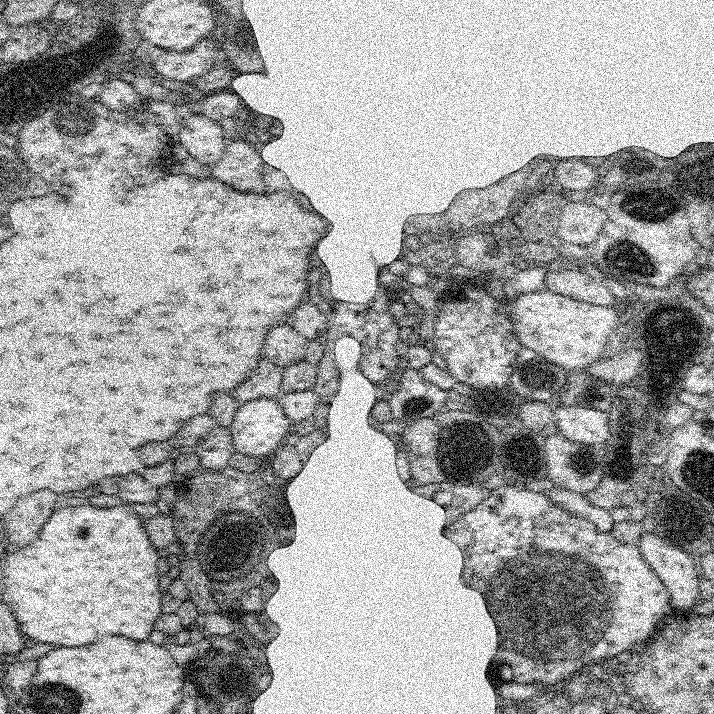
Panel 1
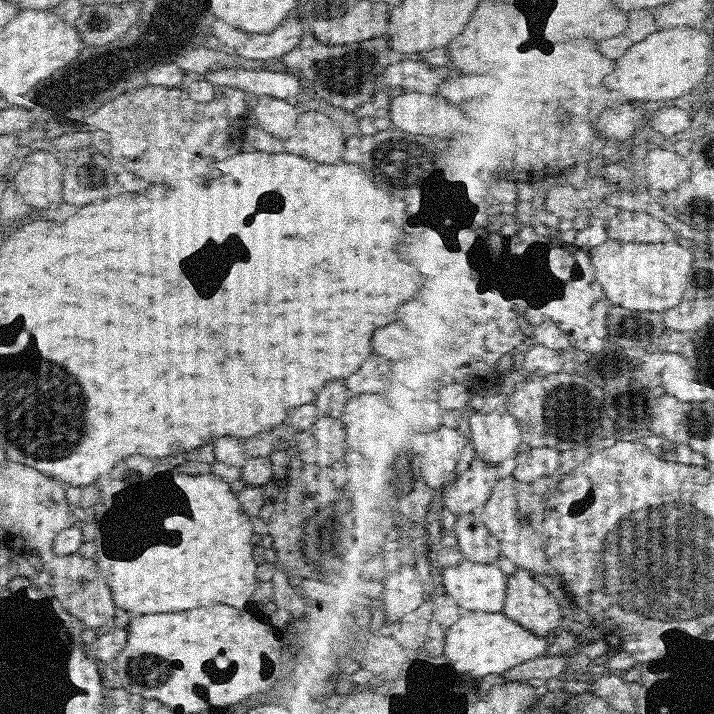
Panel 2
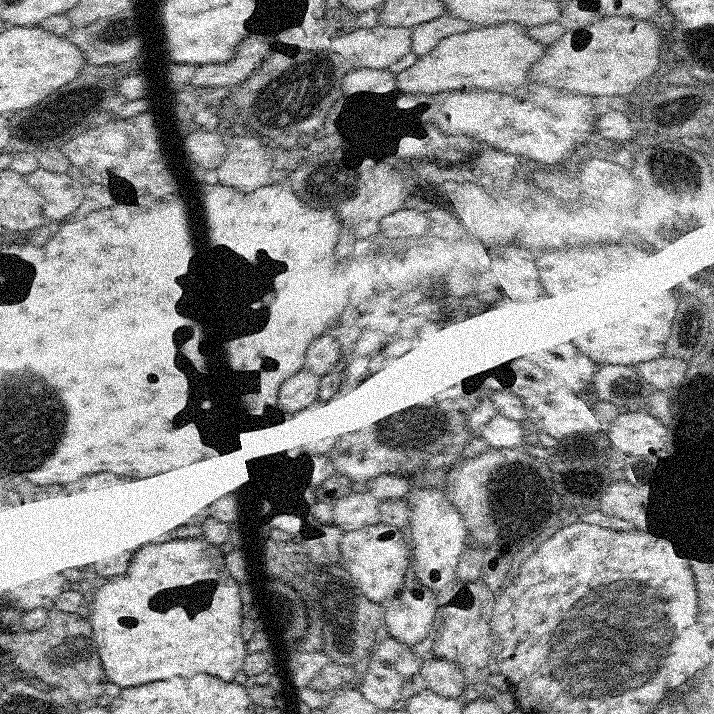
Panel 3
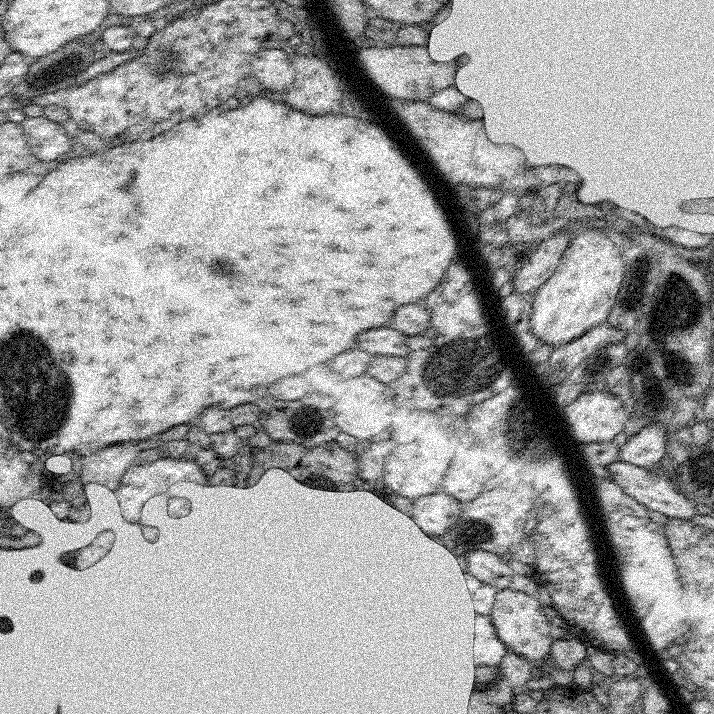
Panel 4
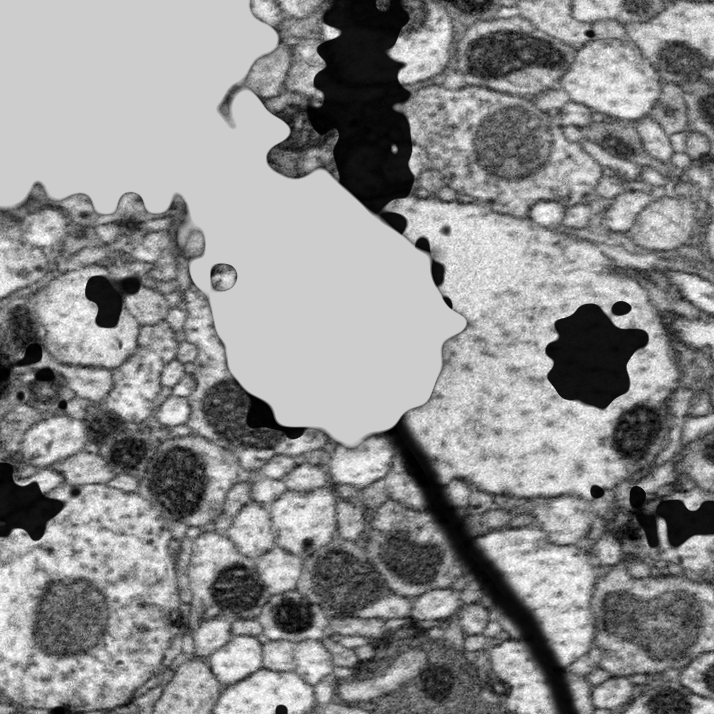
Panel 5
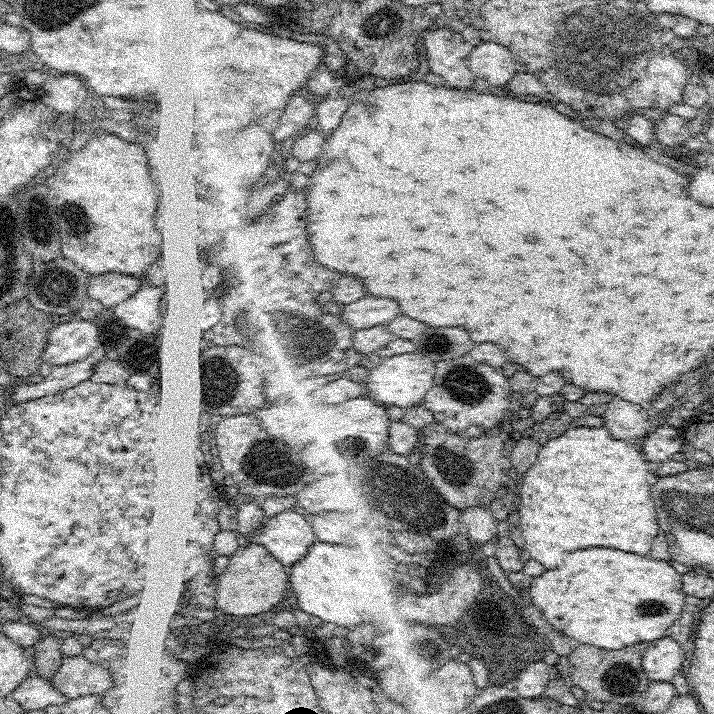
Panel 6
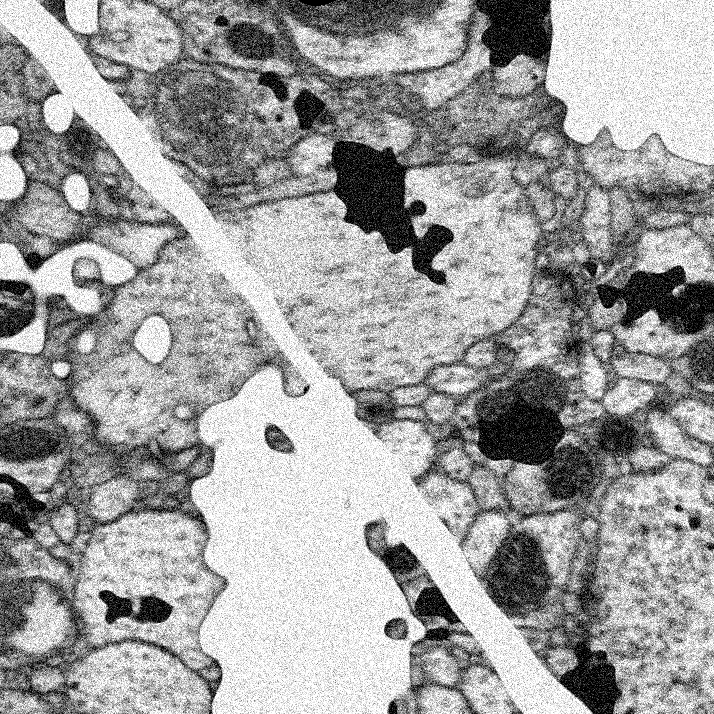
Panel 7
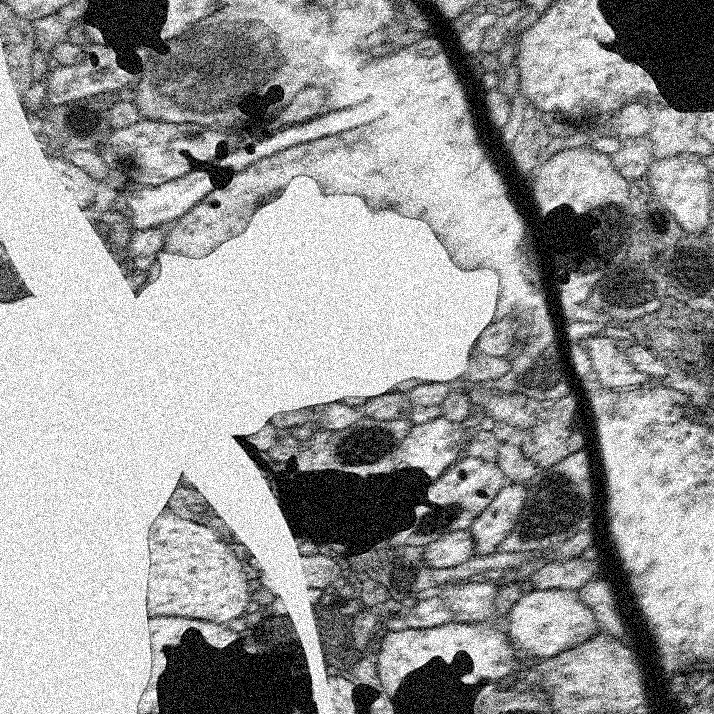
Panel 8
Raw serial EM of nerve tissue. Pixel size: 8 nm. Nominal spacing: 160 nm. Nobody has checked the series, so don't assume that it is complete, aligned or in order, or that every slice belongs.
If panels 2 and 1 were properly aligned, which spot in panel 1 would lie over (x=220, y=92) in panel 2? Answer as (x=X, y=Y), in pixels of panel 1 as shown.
(x=150, y=108)

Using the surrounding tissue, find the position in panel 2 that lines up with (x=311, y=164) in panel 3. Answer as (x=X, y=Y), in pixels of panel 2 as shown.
(x=380, y=139)

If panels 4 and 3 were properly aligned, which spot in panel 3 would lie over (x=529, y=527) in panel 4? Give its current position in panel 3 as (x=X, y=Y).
(x=495, y=634)

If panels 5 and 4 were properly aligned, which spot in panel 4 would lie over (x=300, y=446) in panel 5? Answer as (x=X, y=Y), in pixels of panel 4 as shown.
(x=407, y=404)

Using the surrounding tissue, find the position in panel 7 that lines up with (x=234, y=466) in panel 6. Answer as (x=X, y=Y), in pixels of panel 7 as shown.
(x=555, y=581)

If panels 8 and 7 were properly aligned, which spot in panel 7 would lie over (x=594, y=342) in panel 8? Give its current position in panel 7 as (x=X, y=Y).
(x=643, y=388)

